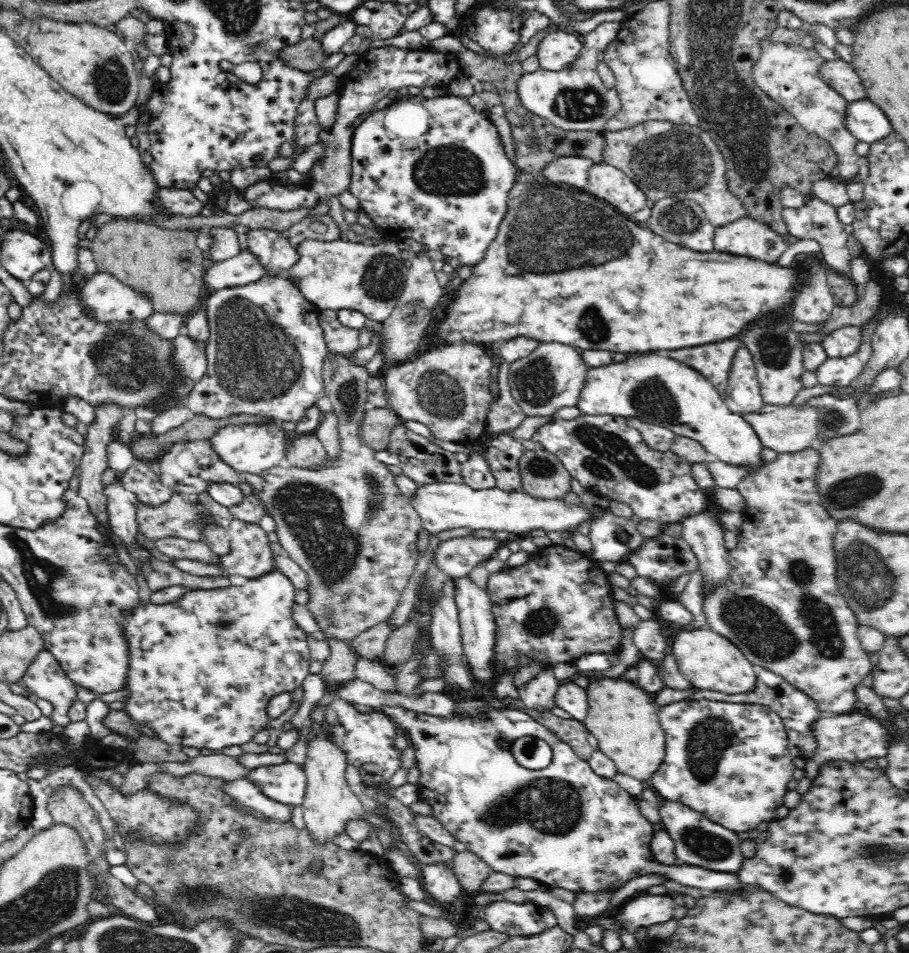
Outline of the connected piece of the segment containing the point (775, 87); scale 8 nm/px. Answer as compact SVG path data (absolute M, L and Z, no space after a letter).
M770 35L762 37L758 42L762 54L753 71L756 86L776 100L807 131L813 132L832 145L838 155L838 164L828 173L826 179L834 184L846 185L860 181L860 156L854 149L858 139L846 127L846 110L850 103L821 77L822 67L827 61L814 48L801 48L797 44L773 41Z

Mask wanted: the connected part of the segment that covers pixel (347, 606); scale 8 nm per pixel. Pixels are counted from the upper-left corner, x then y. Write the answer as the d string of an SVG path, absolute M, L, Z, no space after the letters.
M326 355L321 370L325 396L330 399L332 414L336 416L339 451L328 461L322 461L312 468L281 468L276 465L260 471L262 490L257 493L268 515L274 517L277 529L275 540L282 545L284 552L292 558L307 574L310 580L308 591L312 601L306 605L312 615L318 619L330 646L330 656L323 663L319 676L324 683L324 695L338 695L345 683L356 679L356 667L363 658L352 652L348 640L381 620L386 620L398 606L398 602L407 588L408 580L417 566L418 538L424 530L422 517L417 508L404 495L395 476L388 470L385 462L379 461L375 451L362 439L362 427L367 402L368 373L364 366L352 363L352 355Z

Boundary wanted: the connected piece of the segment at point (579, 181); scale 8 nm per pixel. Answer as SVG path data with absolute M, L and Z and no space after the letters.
M564 155L549 162L540 174L552 184L574 186L585 190L589 184L589 170L594 161L585 156Z

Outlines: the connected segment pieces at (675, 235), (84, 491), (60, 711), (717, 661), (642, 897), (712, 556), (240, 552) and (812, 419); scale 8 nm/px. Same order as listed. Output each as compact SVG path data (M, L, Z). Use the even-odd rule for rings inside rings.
M665 196L655 201L646 224L654 234L662 236L672 244L680 244L696 252L713 251L713 238L717 227L708 220L705 210L696 201Z
M106 404L105 406L94 408L94 411L96 411L95 420L92 422L92 426L88 426L88 432L84 442L84 454L79 464L79 493L80 496L88 501L90 509L98 517L102 529L105 531L106 526L109 524L107 513L108 495L104 492L105 485L102 483L102 474L111 466L111 460L107 458L106 447L115 440L112 432L114 432L114 426L124 416L124 411L122 408L114 406L113 404Z
M44 649L38 652L22 682L34 699L51 702L53 712L50 718L55 727L63 728L71 723L69 710L77 701L78 685L66 675L50 651Z
M710 629L680 631L669 648L680 673L696 688L738 694L748 692L754 686L755 667L735 644L717 632Z
M641 893L624 904L622 912L616 916L616 924L619 929L648 928L668 922L673 918L675 908L676 903L667 894Z
M709 492L707 505L696 514L684 519L682 525L682 539L686 540L692 551L699 557L700 572L703 584L721 583L730 569L728 569L728 550L724 547L724 532L726 528L720 521L723 508L716 503L713 493Z
M232 519L227 524L231 552L221 558L218 566L228 576L254 579L277 568L272 554L272 538L259 524Z
M808 403L776 405L758 413L745 415L746 422L750 423L756 435L760 437L763 447L770 447L780 454L781 452L796 452L810 445L817 445L819 435L819 408Z

